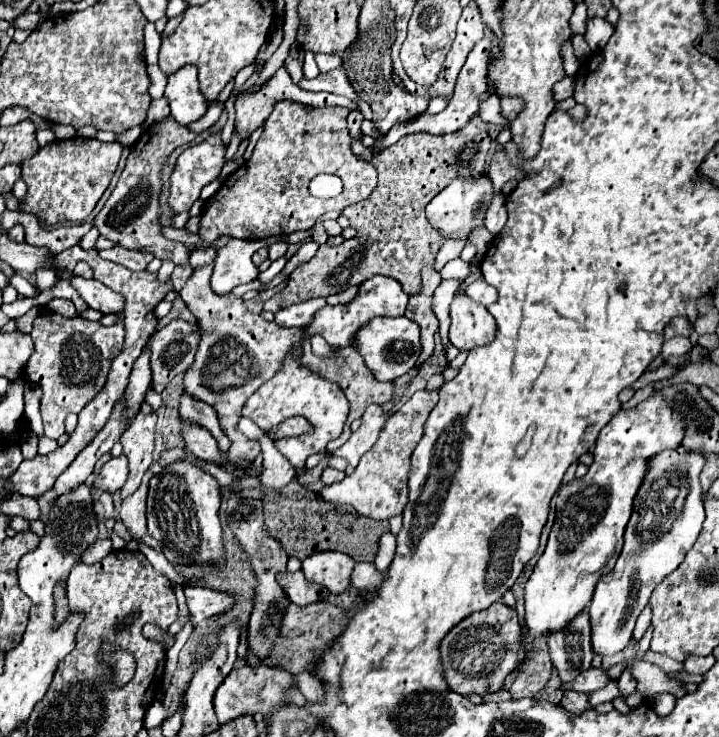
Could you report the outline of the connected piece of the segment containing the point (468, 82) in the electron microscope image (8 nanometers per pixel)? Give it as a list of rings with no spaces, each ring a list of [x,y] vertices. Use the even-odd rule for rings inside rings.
[[[487,31],[485,37],[481,41],[475,43],[475,47],[471,49],[459,77],[457,77],[457,85],[455,85],[455,93],[449,101],[449,105],[437,113],[437,115],[421,115],[421,117],[415,117],[413,121],[409,123],[401,123],[401,125],[395,125],[381,141],[377,141],[377,147],[379,149],[387,149],[389,145],[397,143],[401,137],[409,135],[409,133],[417,133],[417,131],[427,131],[427,133],[433,133],[433,135],[445,135],[445,133],[453,133],[457,129],[461,129],[461,125],[467,125],[467,121],[471,121],[471,117],[477,113],[479,109],[479,97],[483,93],[487,93],[487,73],[489,73],[489,65],[493,61],[493,35]]]

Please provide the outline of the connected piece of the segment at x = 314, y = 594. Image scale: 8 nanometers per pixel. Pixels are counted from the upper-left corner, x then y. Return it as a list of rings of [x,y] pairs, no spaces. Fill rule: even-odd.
[[[289,571],[277,573],[277,583],[283,587],[285,595],[295,605],[317,603],[321,597],[329,595],[329,591],[325,587],[311,583],[311,581],[305,581],[305,575],[301,571],[297,571],[297,573],[289,573]]]

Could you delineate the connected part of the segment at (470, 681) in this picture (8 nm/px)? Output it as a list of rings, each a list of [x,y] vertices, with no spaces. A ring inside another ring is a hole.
[[[499,601],[485,611],[477,611],[465,617],[441,641],[441,661],[449,689],[461,695],[499,691],[505,685],[507,675],[519,667],[521,633],[523,629],[519,625],[515,609]]]

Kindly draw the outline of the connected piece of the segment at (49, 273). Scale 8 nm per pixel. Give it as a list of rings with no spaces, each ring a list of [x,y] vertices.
[[[42,268],[36,272],[36,282],[38,288],[43,291],[45,289],[50,289],[55,285],[58,277],[54,274],[53,269]]]

